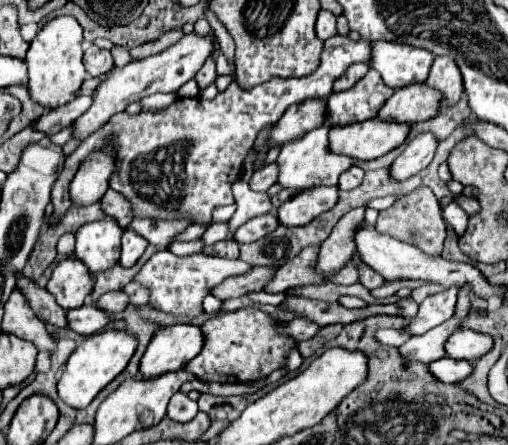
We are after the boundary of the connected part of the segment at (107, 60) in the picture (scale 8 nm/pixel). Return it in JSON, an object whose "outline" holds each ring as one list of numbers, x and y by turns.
{"outline":[[89,45,85,49,85,55,83,55,83,65,85,65,87,73,97,77,97,75,101,75,113,67,113,57,109,51,99,49,95,45]]}

